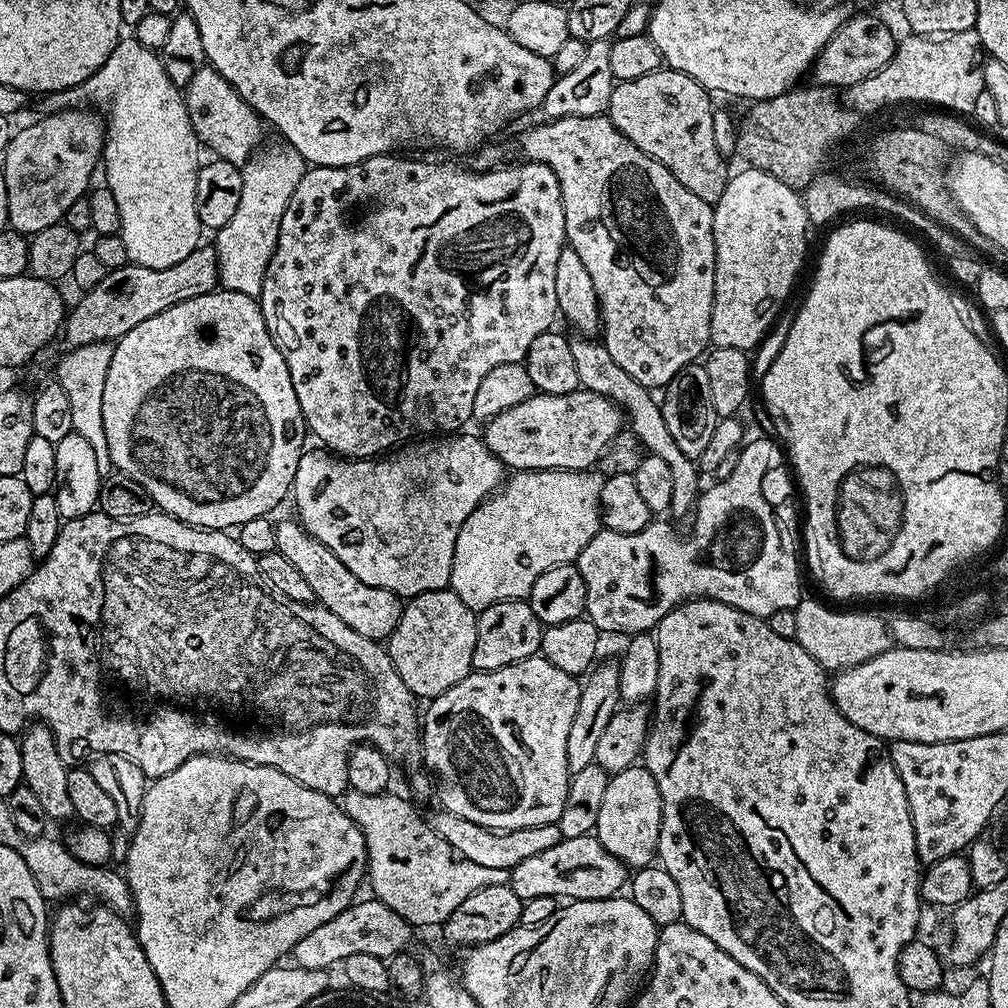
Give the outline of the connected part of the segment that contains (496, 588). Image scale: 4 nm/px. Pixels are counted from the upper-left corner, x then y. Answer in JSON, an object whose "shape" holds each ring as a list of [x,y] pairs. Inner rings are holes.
{"shape":[[[553,470],[551,472],[513,471],[511,475],[501,483],[499,489],[493,492],[487,500],[483,500],[470,514],[470,518],[466,518],[466,522],[462,522],[462,530],[458,530],[458,542],[454,546],[454,562],[452,563],[452,578],[450,581],[452,591],[458,594],[458,598],[462,598],[462,602],[466,602],[466,606],[470,606],[474,610],[489,608],[503,600],[522,600],[528,597],[530,590],[534,586],[534,582],[538,582],[538,578],[543,572],[559,564],[571,564],[575,562],[575,560],[580,557],[581,550],[590,542],[590,538],[594,538],[596,533],[601,531],[601,483],[601,477],[592,470],[585,470],[583,472],[565,472],[563,470]]]}

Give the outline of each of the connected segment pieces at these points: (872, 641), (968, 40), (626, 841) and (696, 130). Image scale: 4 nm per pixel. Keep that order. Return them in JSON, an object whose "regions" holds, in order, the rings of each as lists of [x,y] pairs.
{"regions":[[[[808,598],[801,599],[794,611],[798,618],[796,643],[801,644],[825,670],[853,668],[887,652],[890,647],[889,625],[872,612],[835,612]]],[[[975,28],[947,32],[945,36],[908,34],[897,43],[896,53],[886,66],[847,89],[846,104],[861,114],[880,112],[887,104],[935,106],[956,114],[972,114],[978,94],[984,90],[981,64],[980,36]]],[[[633,766],[615,773],[606,786],[606,795],[598,813],[595,837],[606,851],[629,869],[649,867],[657,859],[660,847],[662,798],[654,774],[643,766]]],[[[661,66],[650,74],[642,74],[642,78],[619,81],[610,94],[606,115],[638,150],[662,162],[690,194],[698,194],[698,198],[715,206],[722,198],[722,190],[726,190],[730,169],[724,165],[726,157],[714,144],[711,99],[708,89],[685,72]]]]}

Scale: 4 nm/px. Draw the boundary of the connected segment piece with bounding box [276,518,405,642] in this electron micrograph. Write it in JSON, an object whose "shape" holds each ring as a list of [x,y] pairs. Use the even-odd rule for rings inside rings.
{"shape":[[[299,519],[279,521],[276,524],[276,551],[286,556],[291,563],[306,578],[307,585],[316,595],[316,600],[325,608],[329,608],[350,630],[362,634],[362,638],[370,638],[377,642],[387,641],[398,626],[404,613],[405,601],[395,592],[370,586],[362,582],[336,555],[322,542],[318,542],[305,530]]]}

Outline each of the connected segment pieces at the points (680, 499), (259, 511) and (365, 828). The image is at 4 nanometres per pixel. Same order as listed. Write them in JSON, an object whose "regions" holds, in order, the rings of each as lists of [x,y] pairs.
{"regions":[[[[572,338],[570,351],[574,354],[580,388],[613,400],[626,417],[627,427],[640,439],[640,445],[644,447],[645,453],[662,458],[670,474],[674,474],[674,491],[670,497],[671,511],[691,513],[695,509],[697,500],[700,499],[702,476],[698,471],[697,461],[693,457],[682,454],[682,450],[678,450],[678,442],[674,442],[674,437],[671,436],[666,426],[666,418],[662,418],[662,410],[657,397],[655,400],[652,397],[655,395],[649,388],[642,386],[634,378],[630,378],[630,374],[626,374],[626,370],[622,370],[622,366],[618,366],[618,362],[610,358],[603,342],[597,342],[592,338]]],[[[217,290],[202,294],[202,298],[190,298],[190,302],[178,302],[174,306],[170,306],[166,310],[162,310],[162,314],[154,314],[154,318],[146,318],[146,322],[138,322],[138,326],[134,326],[134,330],[130,330],[121,340],[115,341],[113,357],[110,358],[110,366],[106,372],[106,386],[103,387],[102,399],[102,419],[105,426],[106,442],[109,443],[110,458],[112,459],[112,467],[117,472],[126,474],[130,478],[134,478],[134,482],[138,482],[142,486],[142,490],[146,490],[146,494],[150,494],[153,505],[159,511],[166,512],[168,515],[178,518],[183,524],[192,524],[196,528],[211,528],[213,530],[236,530],[240,525],[250,522],[250,518],[258,518],[259,516],[268,516],[271,508],[276,508],[292,491],[292,484],[296,481],[296,471],[298,470],[298,462],[300,455],[306,451],[304,444],[304,436],[306,437],[306,425],[304,415],[298,406],[298,394],[294,394],[294,382],[290,382],[290,370],[286,366],[286,358],[282,358],[282,354],[278,350],[278,346],[274,346],[274,338],[270,338],[270,330],[264,321],[264,315],[260,309],[257,297],[247,296],[246,294],[238,294],[237,292],[229,292],[227,290]]],[[[349,790],[342,797],[342,807],[349,820],[362,830],[366,842],[366,880],[372,883],[371,895],[390,906],[394,914],[413,926],[440,926],[470,894],[486,886],[509,883],[509,869],[494,870],[462,858],[450,842],[434,834],[427,819],[420,817],[419,810],[410,801],[392,795],[367,796]]]]}

